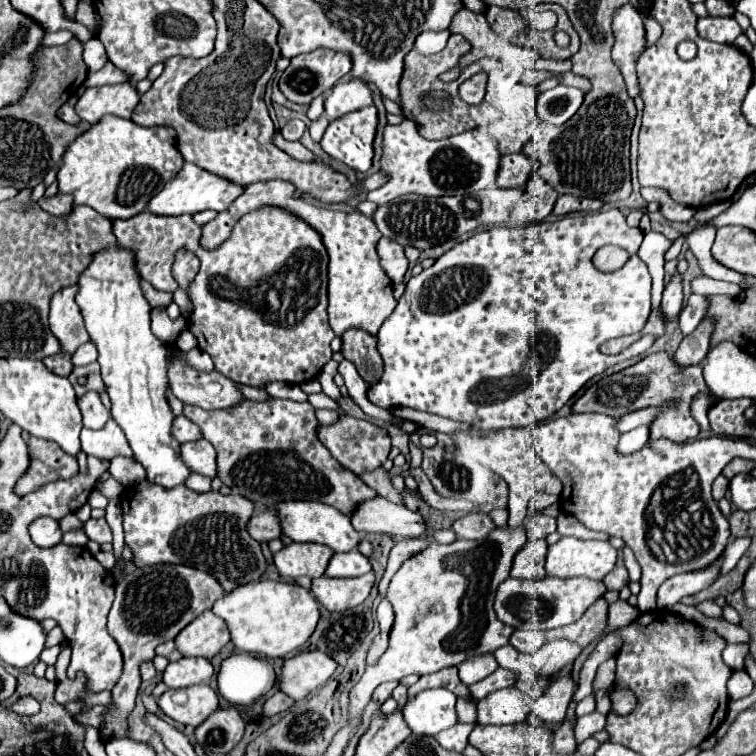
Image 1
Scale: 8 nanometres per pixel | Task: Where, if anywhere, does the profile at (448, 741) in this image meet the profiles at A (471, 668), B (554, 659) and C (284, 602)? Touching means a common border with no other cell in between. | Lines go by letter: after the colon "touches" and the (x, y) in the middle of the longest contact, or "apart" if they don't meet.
A: apart
B: apart
C: apart

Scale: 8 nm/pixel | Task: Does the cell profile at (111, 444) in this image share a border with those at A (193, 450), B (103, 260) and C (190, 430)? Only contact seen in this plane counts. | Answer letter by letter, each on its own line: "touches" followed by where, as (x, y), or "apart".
A: apart
B: touches (124, 434)
C: apart

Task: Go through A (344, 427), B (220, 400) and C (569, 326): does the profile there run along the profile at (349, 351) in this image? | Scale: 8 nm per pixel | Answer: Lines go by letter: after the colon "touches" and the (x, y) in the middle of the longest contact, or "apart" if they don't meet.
A: apart
B: apart
C: touches (382, 362)

